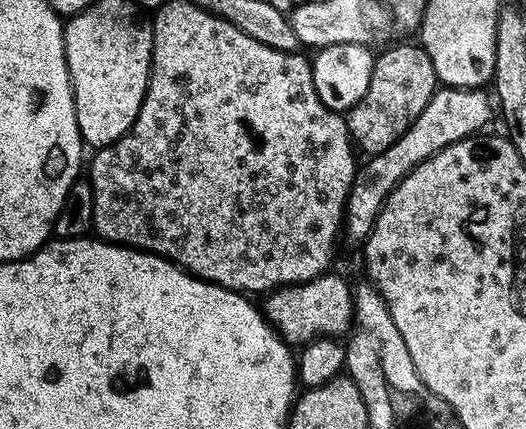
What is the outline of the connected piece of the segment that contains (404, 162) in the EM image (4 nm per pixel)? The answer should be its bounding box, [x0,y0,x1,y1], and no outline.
[341,87,493,245]

